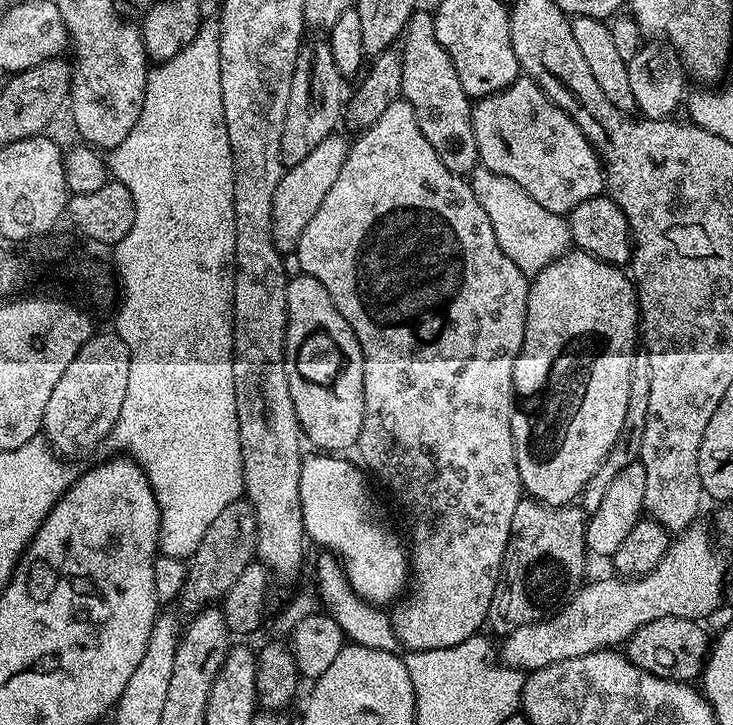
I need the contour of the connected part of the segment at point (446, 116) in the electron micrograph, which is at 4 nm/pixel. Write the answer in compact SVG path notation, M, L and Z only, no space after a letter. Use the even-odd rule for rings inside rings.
M417 10L413 12L402 33L402 90L401 97L414 110L418 118L418 126L434 146L434 154L442 158L442 166L455 176L471 177L472 171L480 164L478 142L474 138L472 125L473 101L462 90L462 82L458 82L458 70L454 70L454 62L450 62L450 54L438 42L434 34L433 13Z

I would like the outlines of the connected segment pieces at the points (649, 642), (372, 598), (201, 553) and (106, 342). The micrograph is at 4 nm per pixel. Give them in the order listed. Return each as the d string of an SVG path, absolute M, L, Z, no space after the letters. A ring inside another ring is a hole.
M681 616L658 618L646 626L642 626L627 641L626 655L628 660L642 670L652 672L663 680L679 680L691 682L704 670L704 661L710 651L710 635L703 623L687 620Z
M340 454L312 455L316 456L305 455L300 466L305 537L311 543L313 540L321 544L321 549L341 561L345 578L361 599L375 606L391 605L405 591L410 580L410 552L405 541L403 544L376 517L372 496L364 481L365 473L359 467L356 469Z
M241 498L230 502L214 522L210 522L210 530L202 534L202 542L198 542L198 550L187 561L188 573L184 576L184 585L180 588L181 613L195 614L219 601L238 582L238 574L253 563L256 556L256 515L247 499Z
M97 331L93 336L85 342L82 350L78 350L78 354L74 358L74 362L70 362L70 366L66 366L66 370L62 373L62 378L58 378L58 382L54 385L54 390L50 394L50 402L46 402L46 414L44 415L43 435L52 446L53 452L64 458L72 458L68 456L80 456L83 452L88 452L95 446L99 440L104 441L111 435L114 422L118 422L118 414L122 410L122 402L126 399L126 386L130 382L130 358L132 350L129 341L124 341L125 337L119 331L116 332L100 332Z

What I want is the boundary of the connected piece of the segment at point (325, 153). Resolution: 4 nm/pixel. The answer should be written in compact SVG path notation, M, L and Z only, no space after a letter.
M339 131L331 132L302 162L291 165L284 177L278 182L278 190L274 190L272 203L272 237L281 254L292 254L296 251L296 243L302 238L302 230L310 226L310 218L318 214L318 206L322 206L326 194L330 194L330 186L334 186L338 174L342 174L342 166L348 157L349 137L340 136Z

